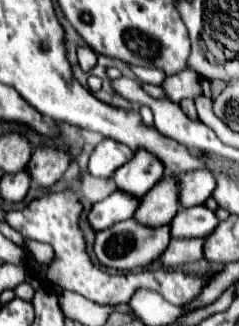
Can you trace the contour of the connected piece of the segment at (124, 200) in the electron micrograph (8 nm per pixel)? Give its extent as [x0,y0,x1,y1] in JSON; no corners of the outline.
[88,192,138,232]

